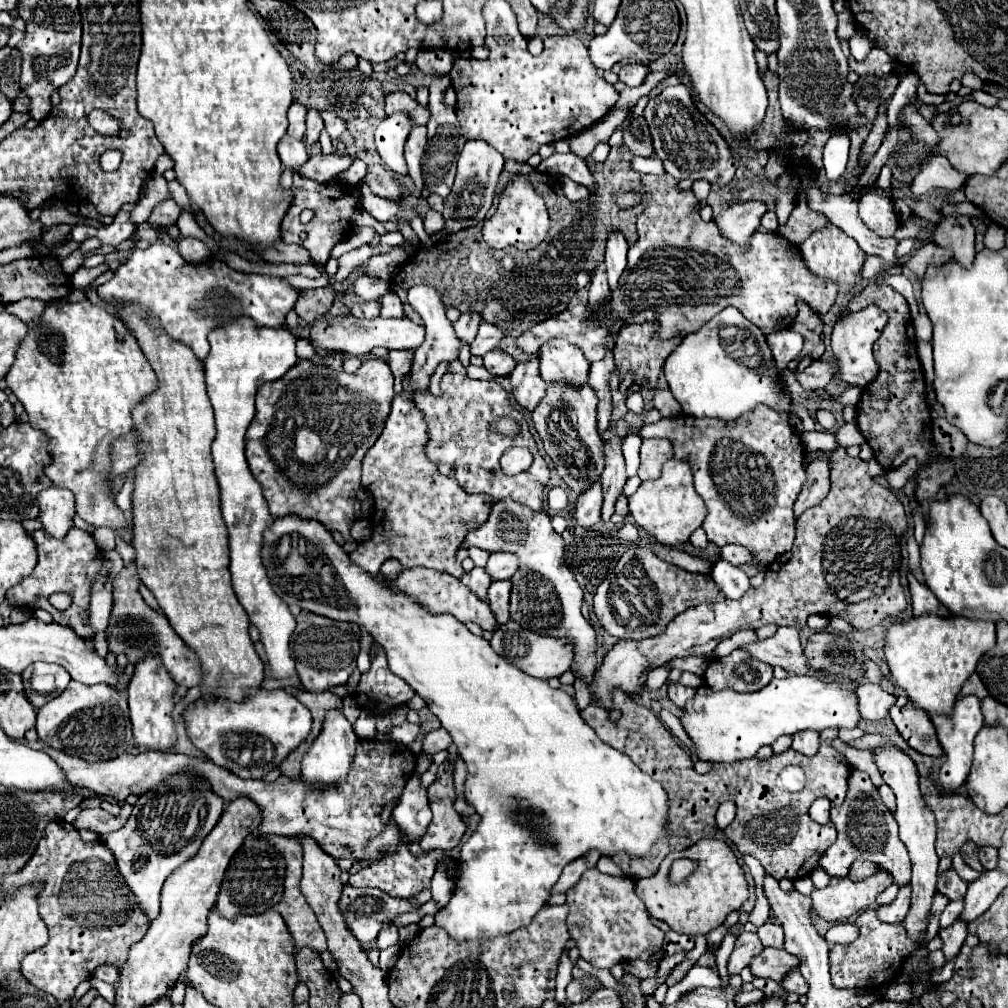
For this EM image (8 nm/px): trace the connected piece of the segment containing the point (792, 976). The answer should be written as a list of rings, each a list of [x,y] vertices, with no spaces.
[[[798,968],[790,970],[790,974],[782,980],[782,988],[786,992],[796,992],[796,994],[808,994],[808,986],[806,986],[806,980],[802,978],[802,974],[798,972]]]

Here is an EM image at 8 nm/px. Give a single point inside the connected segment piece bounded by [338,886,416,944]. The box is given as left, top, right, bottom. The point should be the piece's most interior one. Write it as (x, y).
(365, 910)

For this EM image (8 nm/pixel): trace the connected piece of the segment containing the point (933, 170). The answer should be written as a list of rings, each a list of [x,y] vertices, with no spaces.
[[[932,156],[922,168],[916,180],[912,182],[910,190],[912,196],[922,196],[924,192],[930,192],[932,188],[950,188],[960,190],[966,184],[968,174],[958,172],[950,166],[950,162],[944,156]]]

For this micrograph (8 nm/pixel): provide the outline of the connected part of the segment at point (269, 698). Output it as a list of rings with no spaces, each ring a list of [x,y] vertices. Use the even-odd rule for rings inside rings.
[[[254,690],[242,702],[196,700],[194,708],[186,706],[182,716],[192,744],[216,766],[222,766],[240,778],[258,780],[276,768],[312,728],[310,710],[286,690]]]

